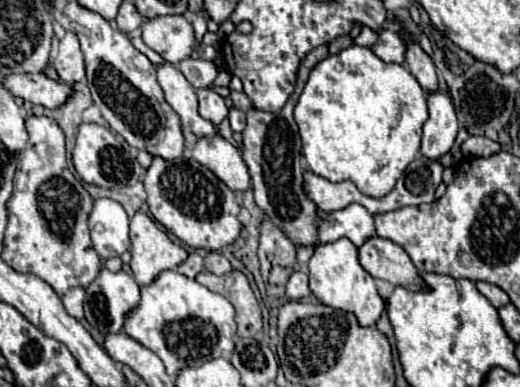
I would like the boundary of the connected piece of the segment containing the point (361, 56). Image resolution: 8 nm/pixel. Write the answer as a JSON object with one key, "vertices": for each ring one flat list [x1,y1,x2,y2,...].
{"vertices":[[351,44,337,56,321,60,309,74,303,94,295,106,295,122,303,142,303,156,311,172,329,180,351,180,363,194,381,198,395,188,403,170,417,158,421,128,427,122,427,96,413,74,401,64,383,62,371,48]]}

